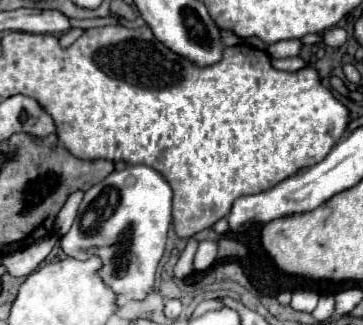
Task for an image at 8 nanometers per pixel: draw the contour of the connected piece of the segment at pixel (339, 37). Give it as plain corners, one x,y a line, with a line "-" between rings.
334,27
326,31
323,35
323,42
326,46
337,48
343,45
347,40
347,33
343,28

